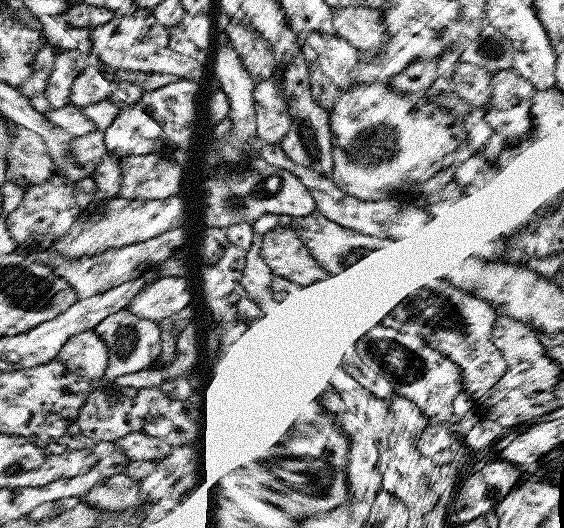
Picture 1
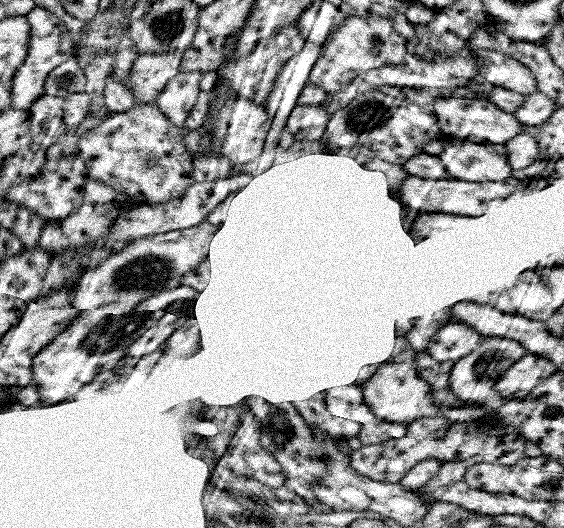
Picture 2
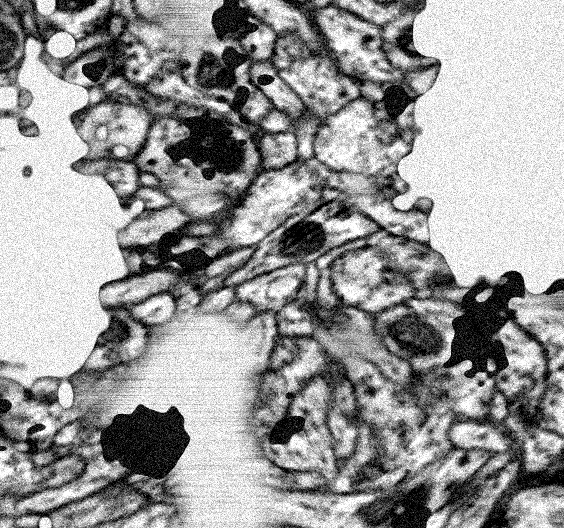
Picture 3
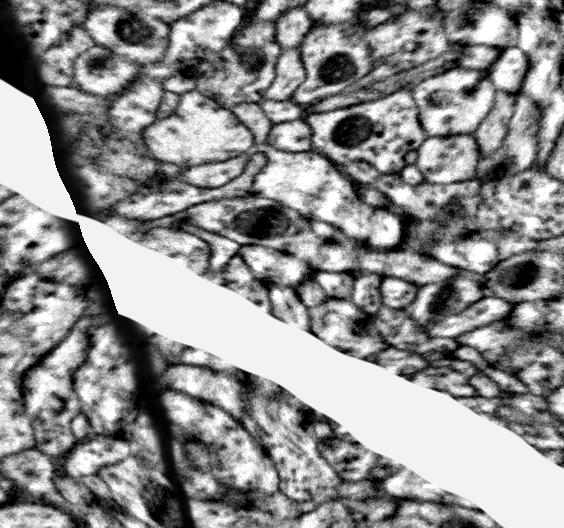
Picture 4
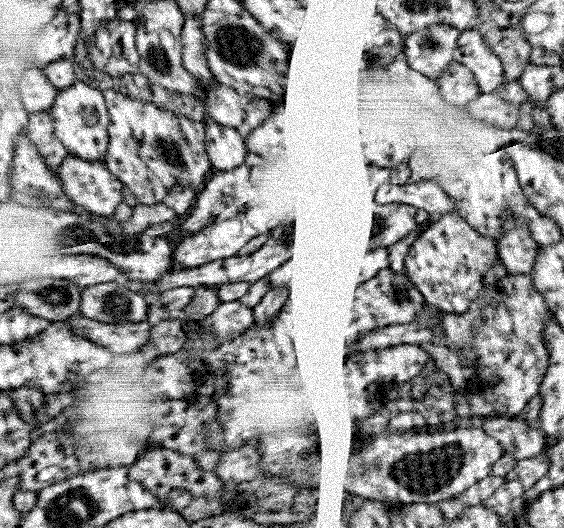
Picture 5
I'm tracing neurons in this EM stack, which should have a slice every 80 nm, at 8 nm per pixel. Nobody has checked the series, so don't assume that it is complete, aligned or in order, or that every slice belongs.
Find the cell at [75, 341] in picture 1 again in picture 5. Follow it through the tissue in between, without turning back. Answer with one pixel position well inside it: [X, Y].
[117, 339]

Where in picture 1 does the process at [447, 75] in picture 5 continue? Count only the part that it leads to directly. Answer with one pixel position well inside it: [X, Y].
[361, 25]

